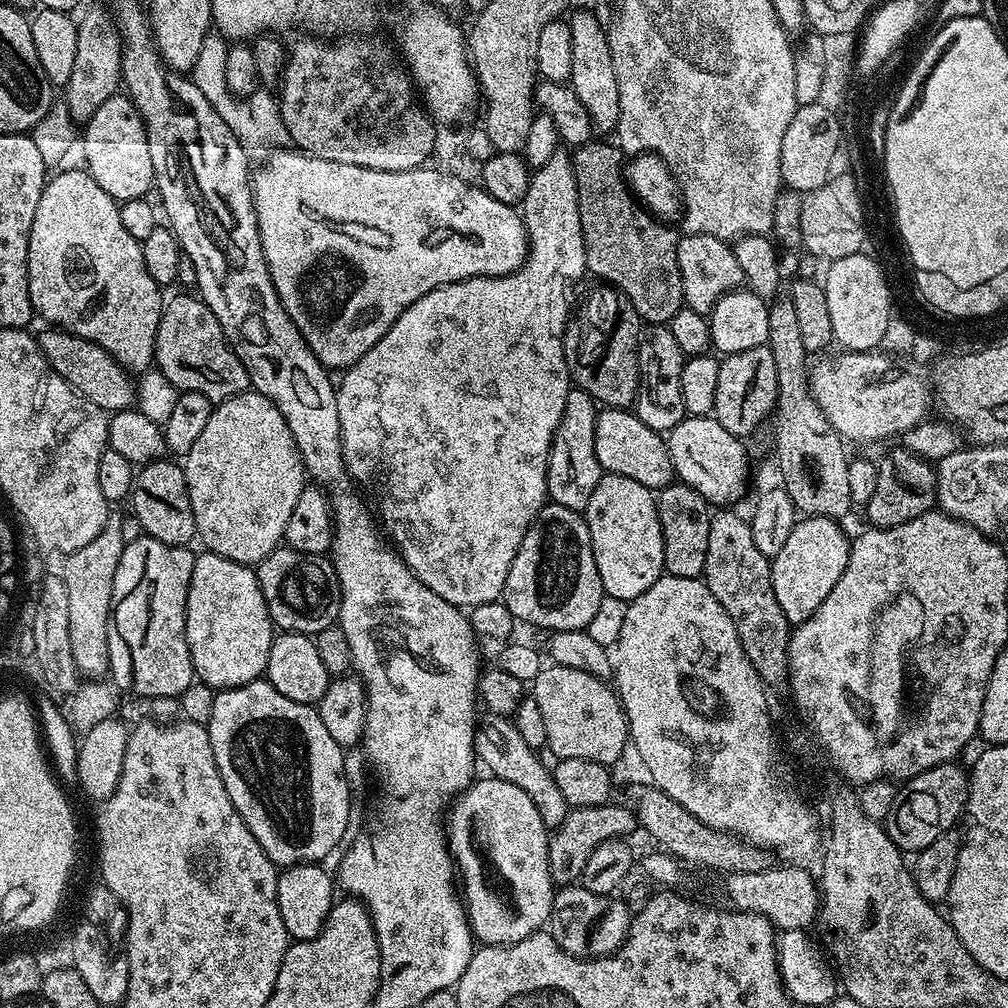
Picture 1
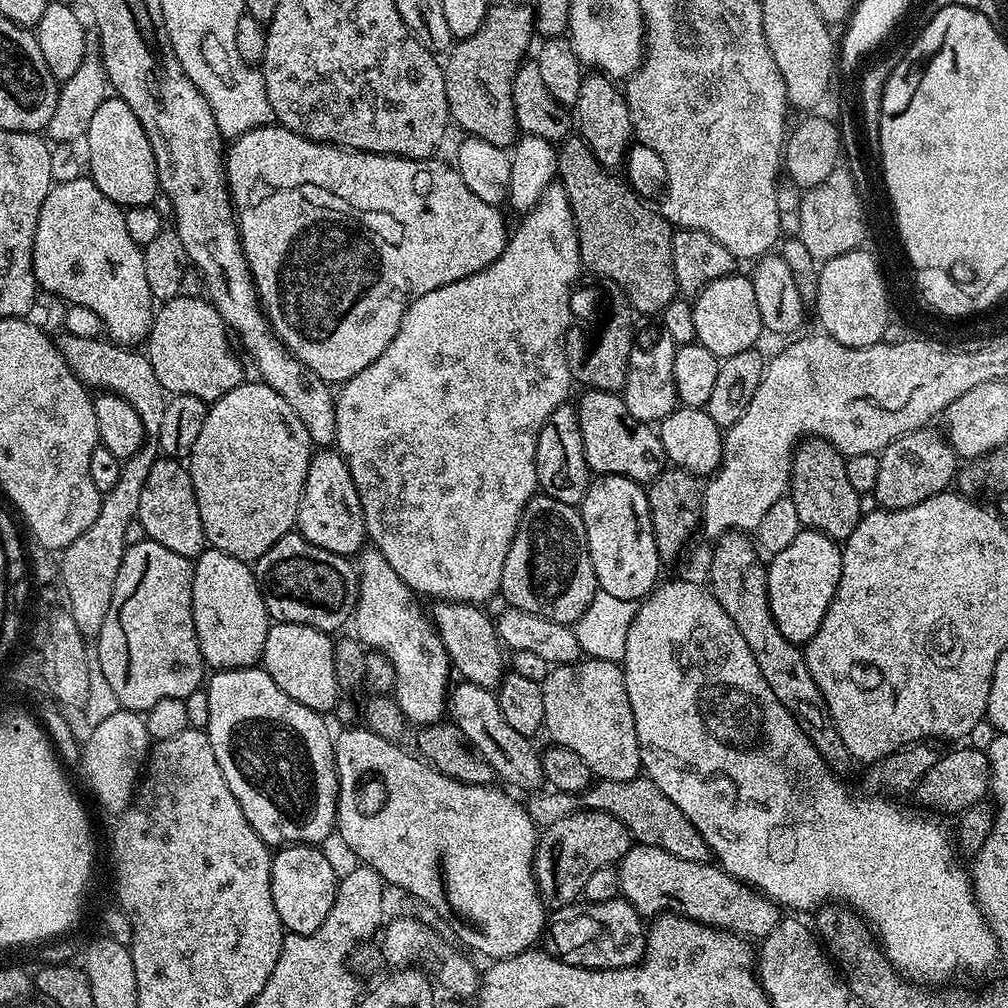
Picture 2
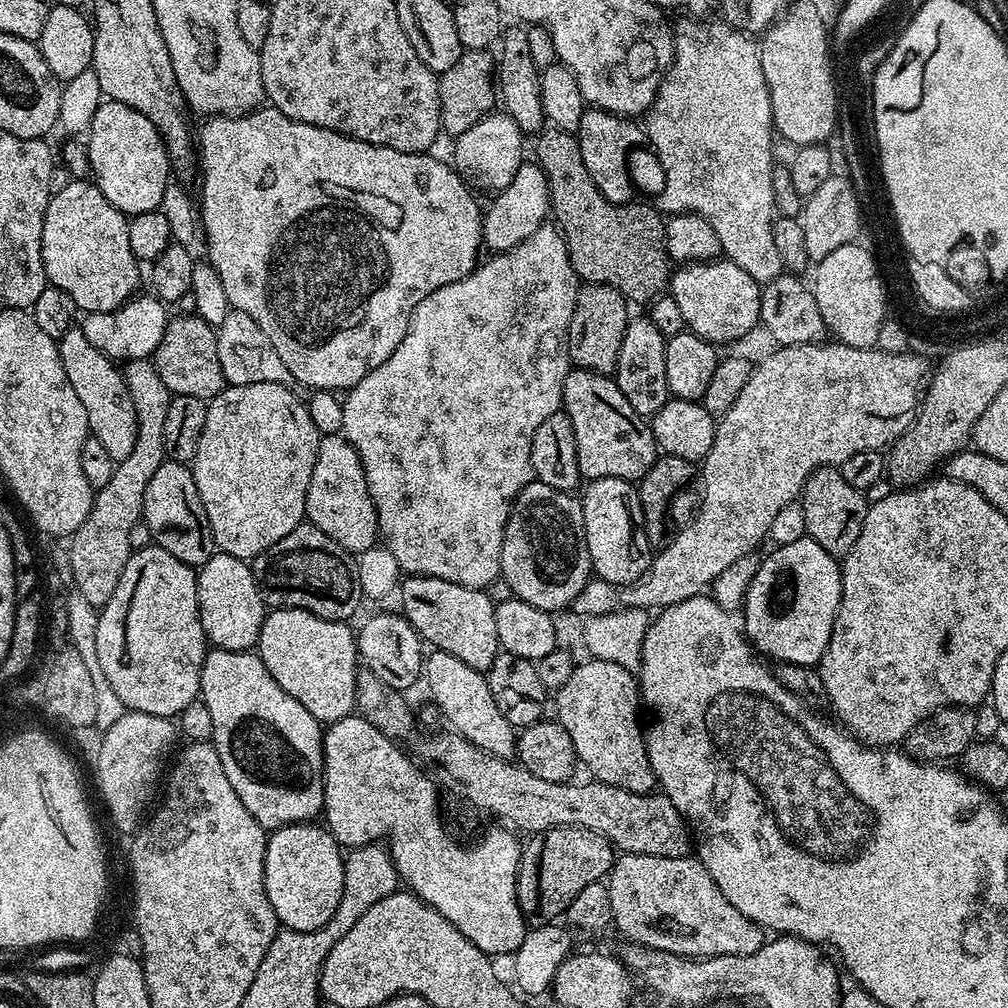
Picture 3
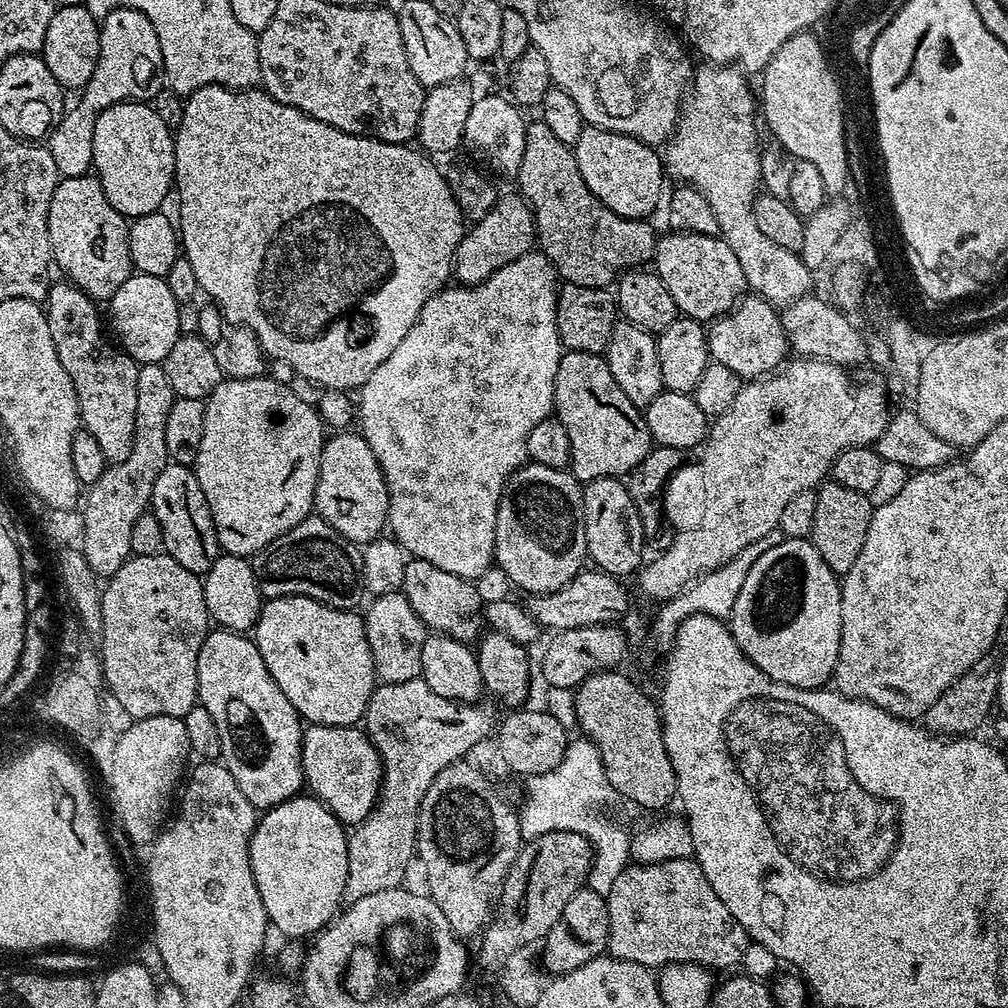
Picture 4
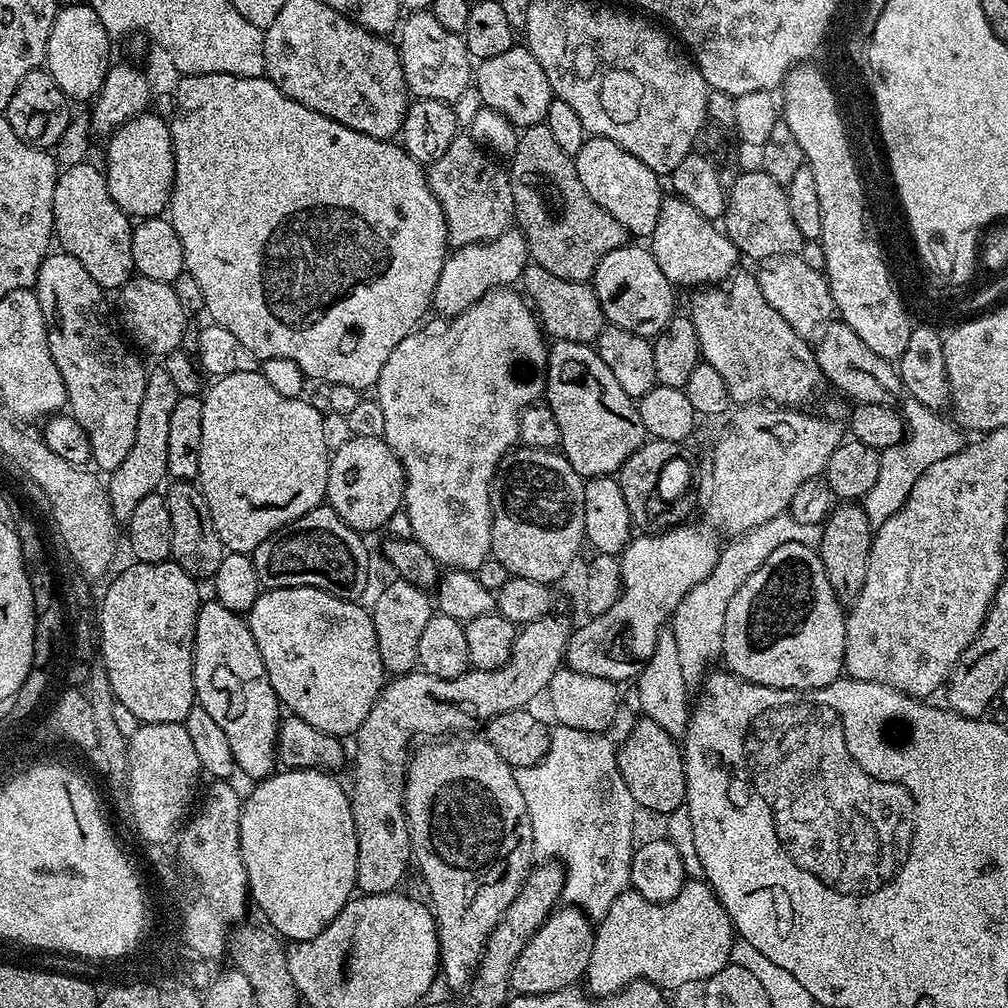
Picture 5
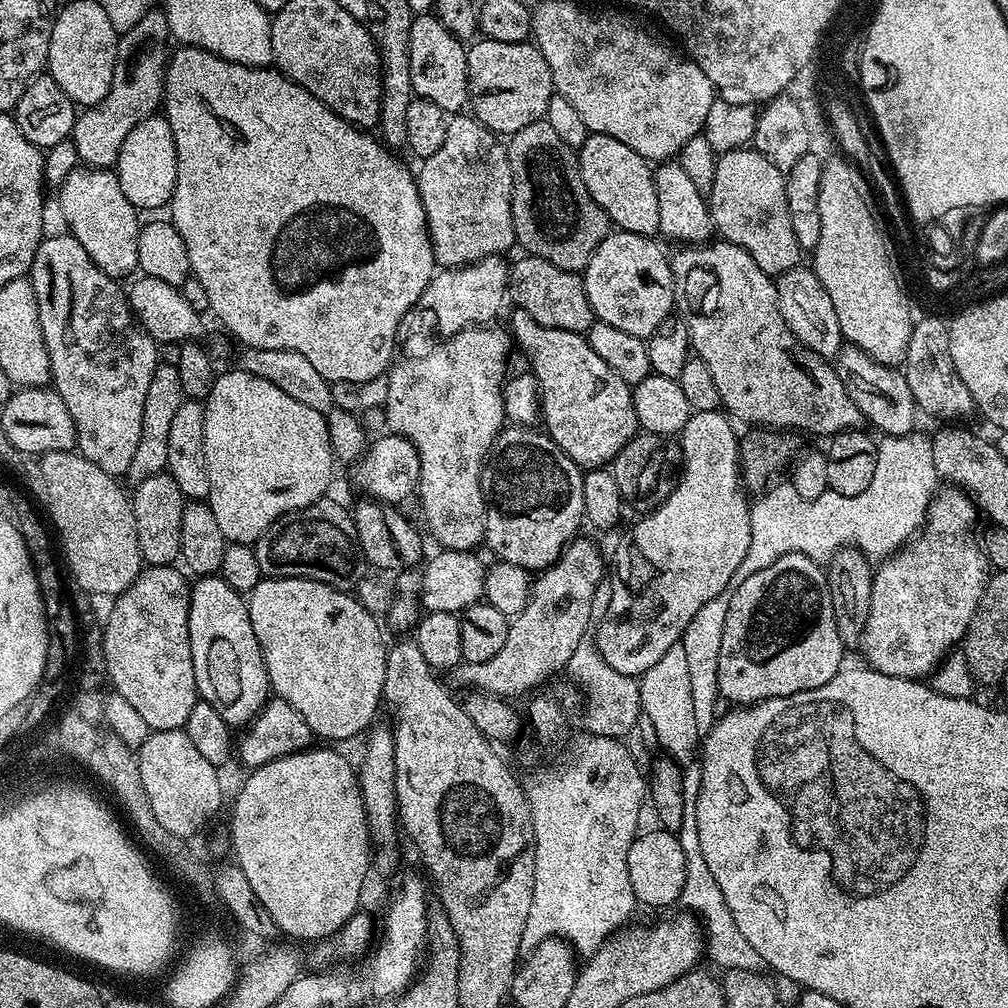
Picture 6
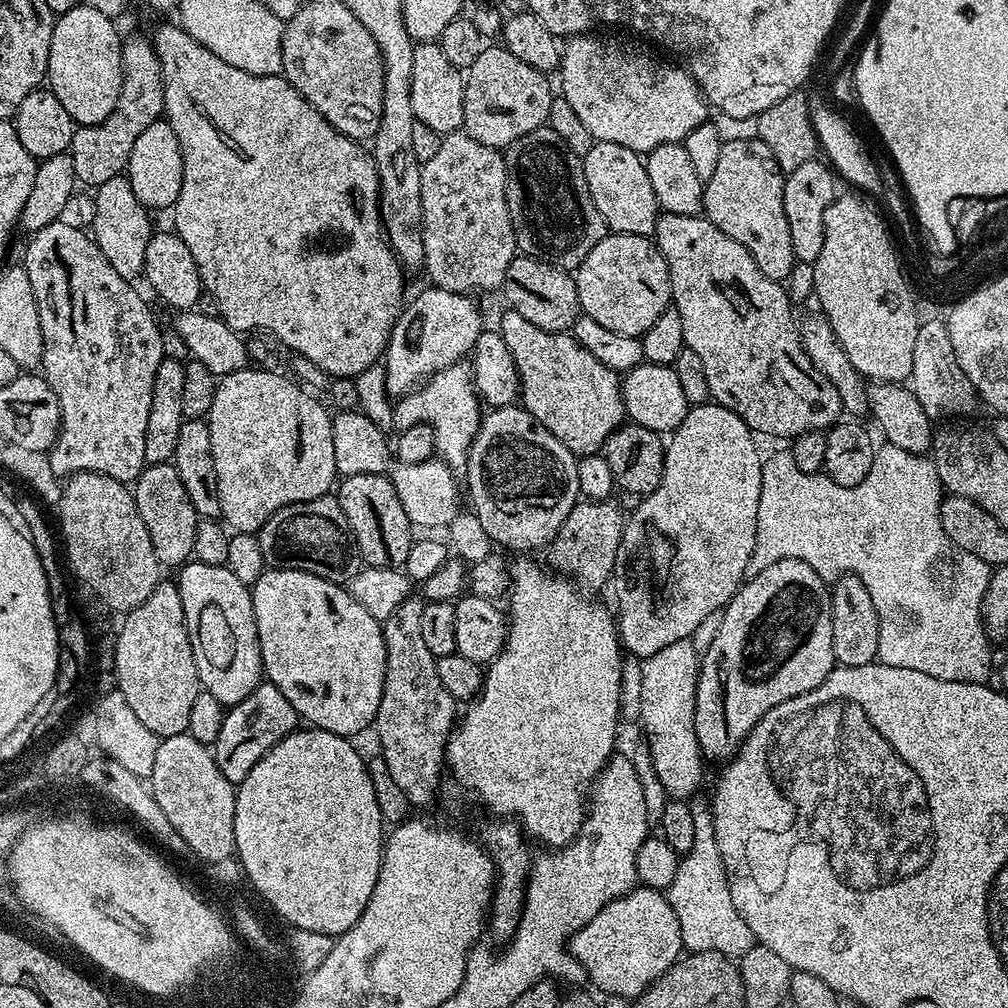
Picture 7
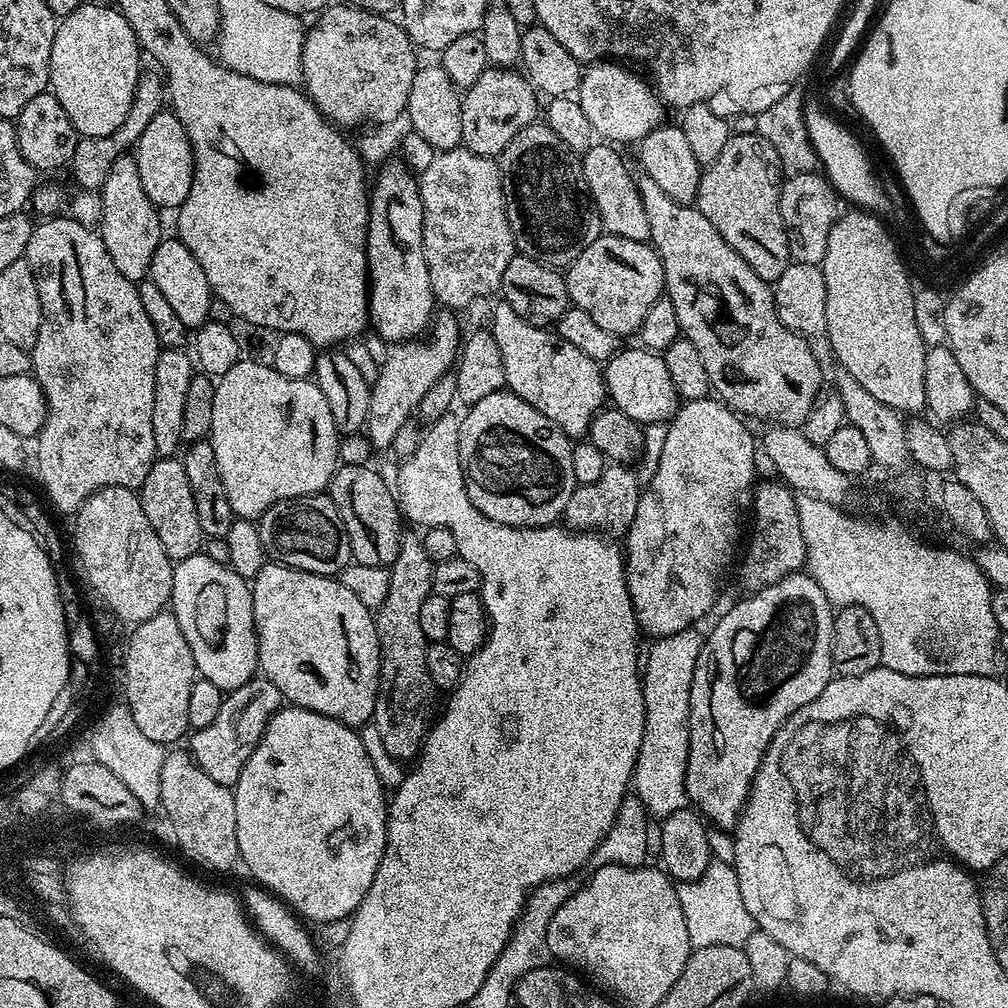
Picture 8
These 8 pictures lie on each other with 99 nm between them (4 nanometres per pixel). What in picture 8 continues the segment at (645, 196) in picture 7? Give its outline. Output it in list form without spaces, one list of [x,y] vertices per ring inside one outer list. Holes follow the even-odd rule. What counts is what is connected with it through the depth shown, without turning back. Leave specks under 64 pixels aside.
[[[596,142],[589,152],[583,153],[582,167],[588,193],[592,196],[592,203],[598,210],[603,231],[607,235],[647,241],[650,218],[646,218],[646,210],[642,206],[642,198],[636,185],[637,177],[632,176],[627,162],[615,150],[617,151],[611,143]]]

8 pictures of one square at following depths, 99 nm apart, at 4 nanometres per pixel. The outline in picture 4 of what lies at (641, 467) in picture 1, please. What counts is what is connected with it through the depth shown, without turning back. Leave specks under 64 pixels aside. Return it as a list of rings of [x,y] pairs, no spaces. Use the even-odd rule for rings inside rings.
[[[565,351],[561,355],[558,362],[558,378],[554,382],[554,416],[562,422],[562,426],[566,426],[566,438],[570,438],[572,455],[570,471],[581,482],[597,480],[603,476],[627,477],[654,446],[652,435],[644,421],[643,411],[636,408],[634,402],[626,398],[626,394],[622,394],[603,355],[594,352]]]

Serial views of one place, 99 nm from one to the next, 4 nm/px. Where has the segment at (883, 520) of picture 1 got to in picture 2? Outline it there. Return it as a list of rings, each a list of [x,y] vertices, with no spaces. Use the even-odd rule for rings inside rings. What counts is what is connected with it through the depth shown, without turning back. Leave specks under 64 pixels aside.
[[[925,426],[915,428],[913,432],[907,432],[905,436],[899,436],[894,442],[890,442],[879,453],[878,462],[878,482],[874,493],[875,502],[881,508],[890,510],[902,510],[906,506],[918,506],[918,502],[926,502],[934,494],[945,491],[952,479],[957,479],[958,468],[956,472],[956,463],[958,457],[955,450],[951,448],[947,439],[939,431],[935,432],[935,427]]]

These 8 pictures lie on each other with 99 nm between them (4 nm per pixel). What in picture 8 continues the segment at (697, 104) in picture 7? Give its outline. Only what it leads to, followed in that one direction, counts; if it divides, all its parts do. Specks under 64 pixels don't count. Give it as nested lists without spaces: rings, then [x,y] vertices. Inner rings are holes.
[[[620,62],[589,63],[580,78],[578,99],[597,137],[617,145],[635,145],[646,134],[650,134],[650,130],[660,127],[665,119],[666,108],[647,79],[639,80],[624,67]]]

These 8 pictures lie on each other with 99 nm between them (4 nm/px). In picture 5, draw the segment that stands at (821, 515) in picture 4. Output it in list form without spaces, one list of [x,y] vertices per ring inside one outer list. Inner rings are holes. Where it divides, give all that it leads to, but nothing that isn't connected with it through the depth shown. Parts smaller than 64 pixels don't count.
[[[840,502],[833,507],[818,532],[820,561],[830,578],[830,590],[840,599],[841,605],[851,606],[862,594],[862,582],[866,582],[866,566],[870,566],[870,546],[874,525],[856,502]]]

